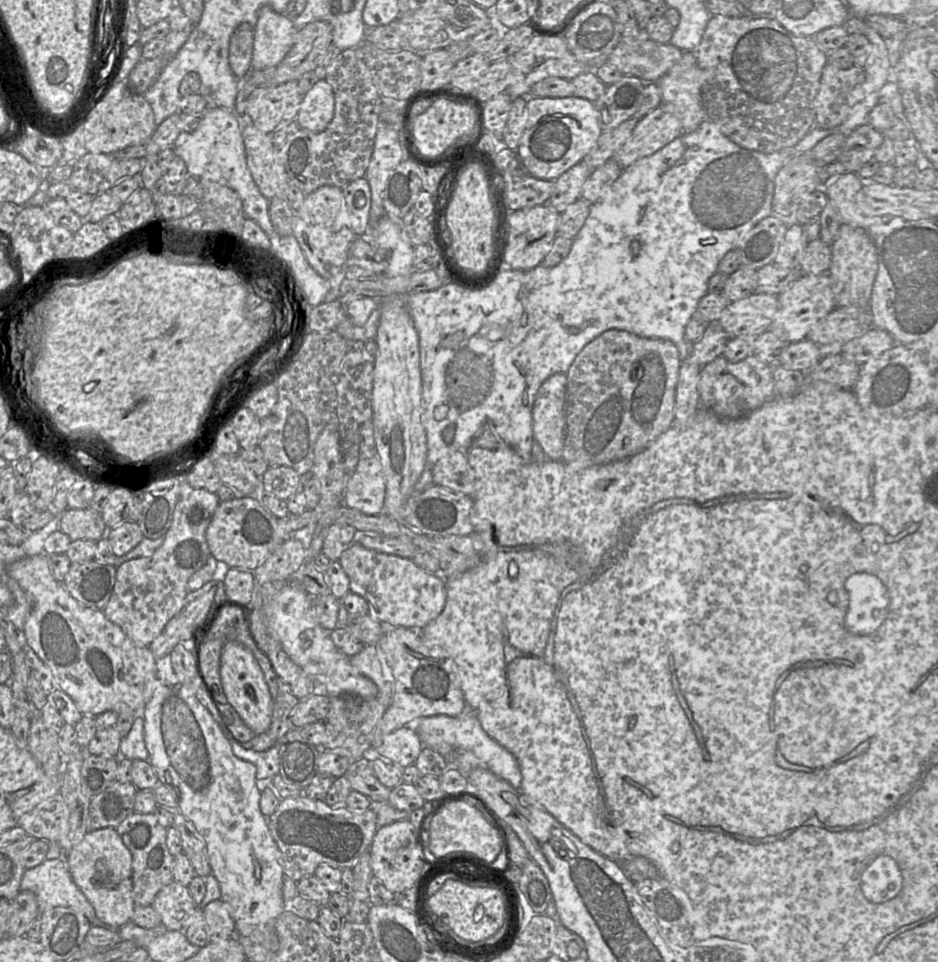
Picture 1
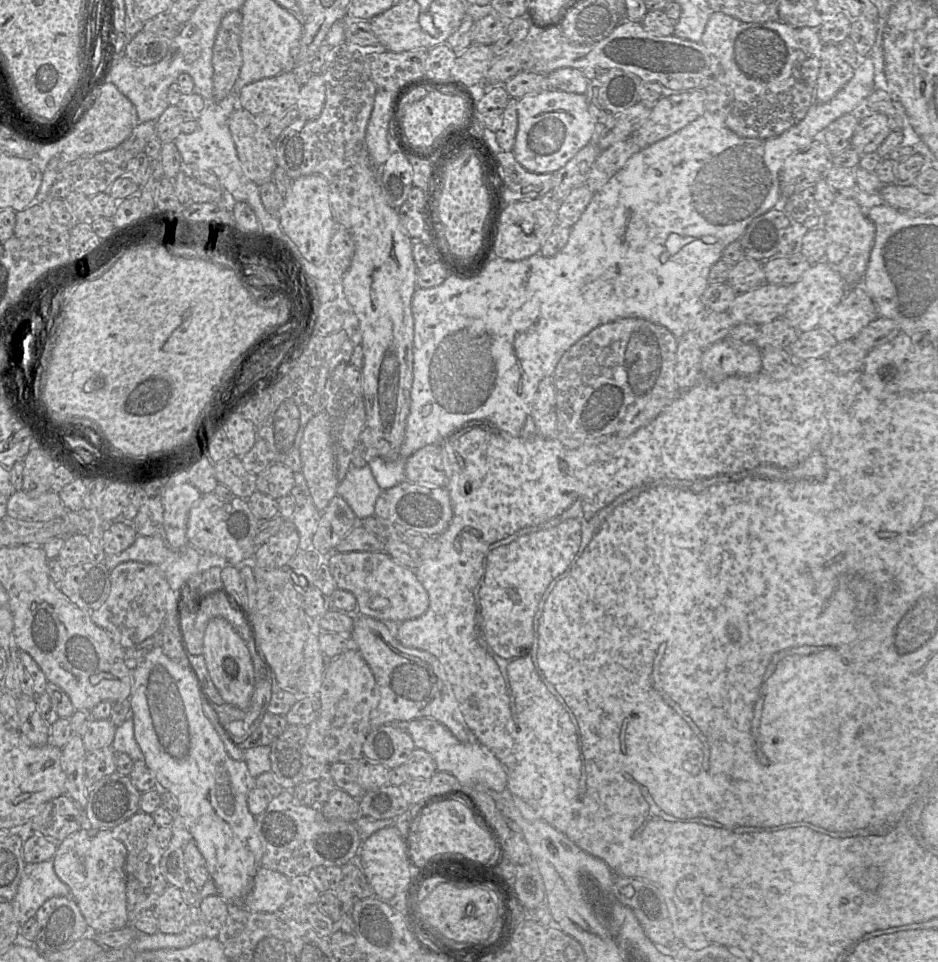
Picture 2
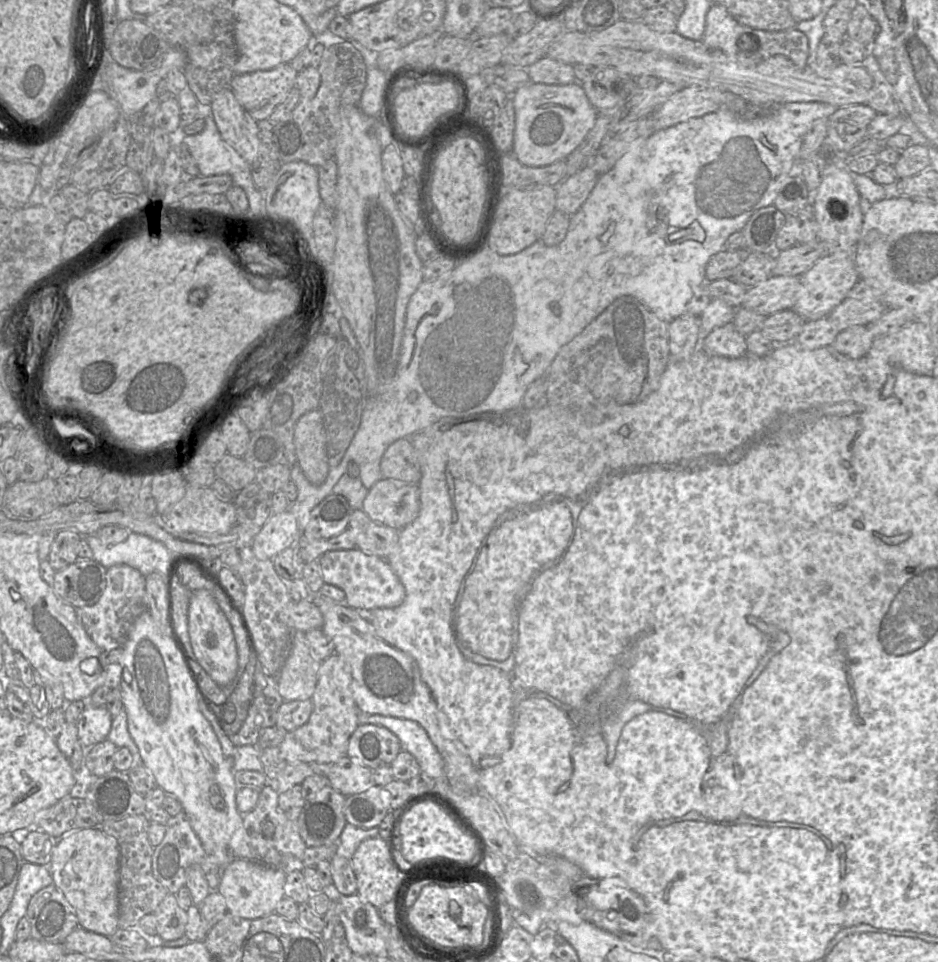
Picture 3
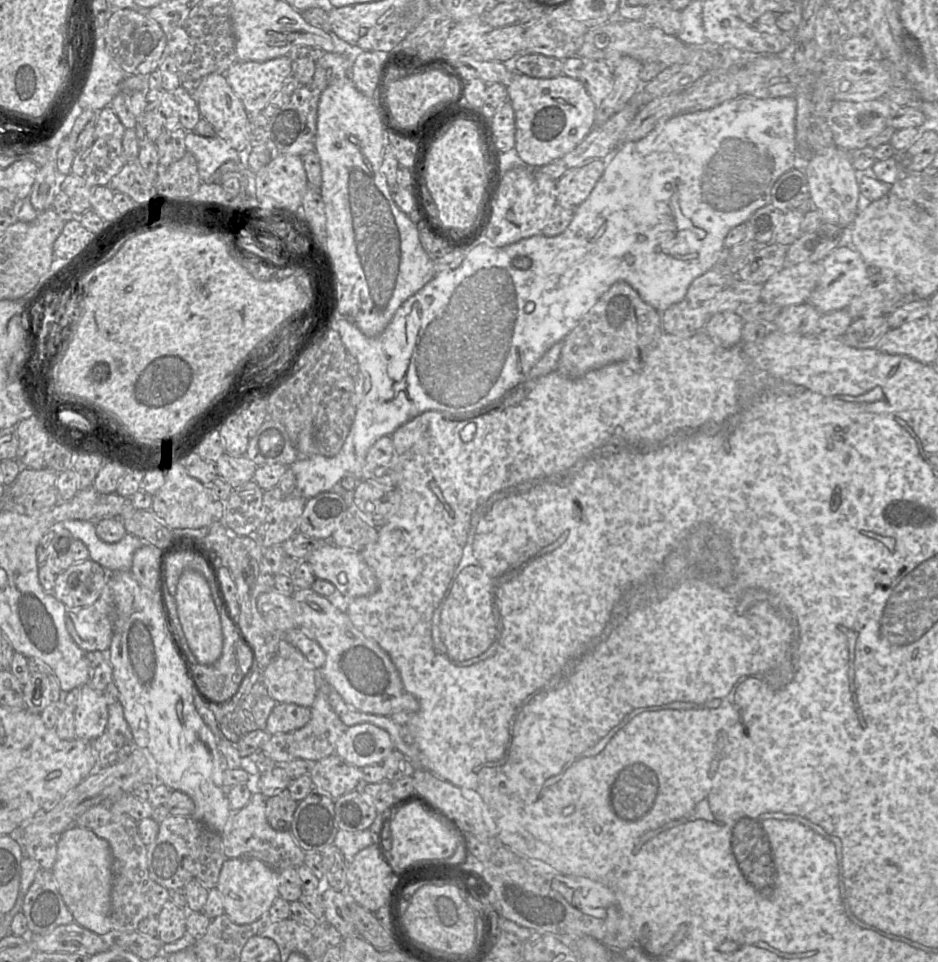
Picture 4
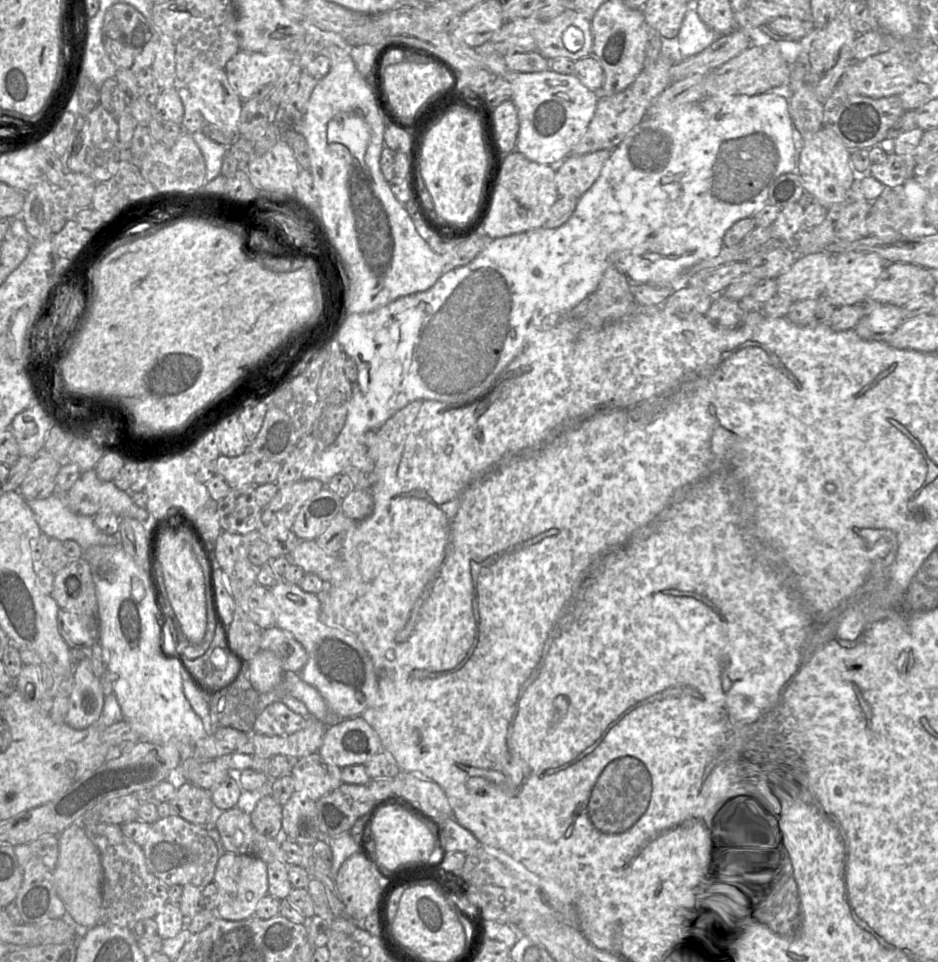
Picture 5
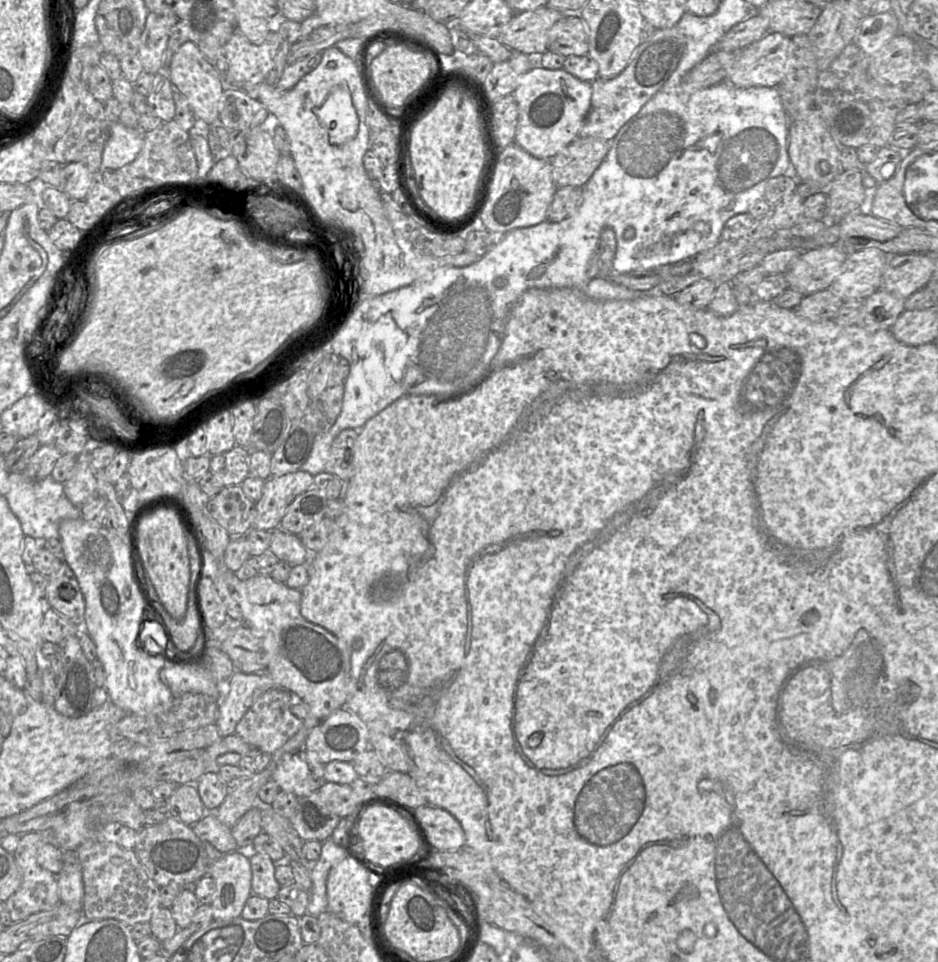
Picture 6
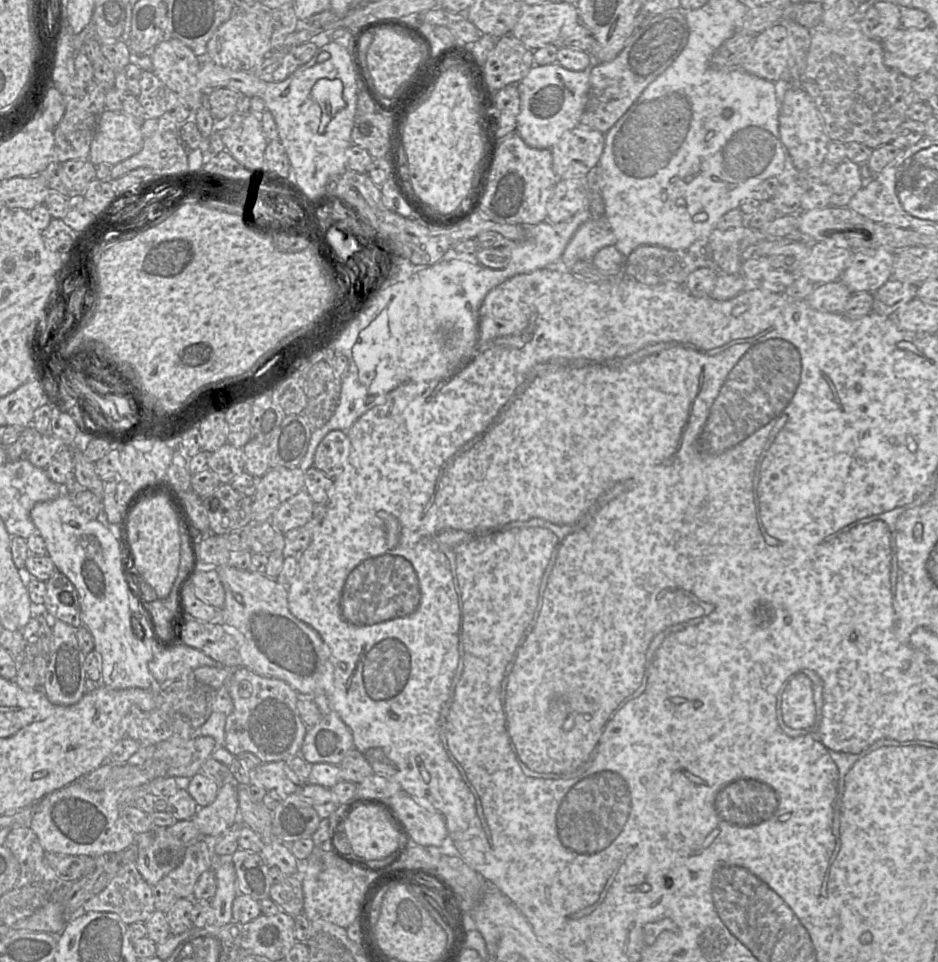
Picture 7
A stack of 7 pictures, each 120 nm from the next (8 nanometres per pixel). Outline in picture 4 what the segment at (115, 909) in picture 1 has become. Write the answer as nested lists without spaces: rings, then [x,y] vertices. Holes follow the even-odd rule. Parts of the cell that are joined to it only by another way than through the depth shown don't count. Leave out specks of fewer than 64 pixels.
[[[72,825],[57,837],[56,862],[51,872],[74,922],[99,936],[112,936],[112,854],[109,843],[96,836],[93,830]]]

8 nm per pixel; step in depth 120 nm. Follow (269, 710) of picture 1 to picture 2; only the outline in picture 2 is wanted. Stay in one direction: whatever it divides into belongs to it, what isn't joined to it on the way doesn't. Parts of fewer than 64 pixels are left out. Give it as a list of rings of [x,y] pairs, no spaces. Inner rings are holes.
[[[223,618],[211,619],[205,629],[203,653],[208,674],[225,703],[240,709],[250,706],[255,685],[254,667],[245,641]]]

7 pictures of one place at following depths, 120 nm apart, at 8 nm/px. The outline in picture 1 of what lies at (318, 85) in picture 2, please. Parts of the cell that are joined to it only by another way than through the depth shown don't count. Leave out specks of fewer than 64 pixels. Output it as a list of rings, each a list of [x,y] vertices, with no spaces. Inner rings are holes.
[[[325,79],[318,80],[305,93],[296,122],[301,128],[312,132],[322,132],[332,121],[334,111],[335,98],[332,87]]]

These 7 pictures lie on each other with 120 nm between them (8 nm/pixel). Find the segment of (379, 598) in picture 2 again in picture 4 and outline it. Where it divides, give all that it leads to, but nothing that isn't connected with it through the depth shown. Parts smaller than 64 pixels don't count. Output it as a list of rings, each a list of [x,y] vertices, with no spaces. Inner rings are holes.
[[[329,543],[313,551],[306,560],[317,579],[334,585],[347,600],[368,596],[378,590],[374,571],[360,552]]]

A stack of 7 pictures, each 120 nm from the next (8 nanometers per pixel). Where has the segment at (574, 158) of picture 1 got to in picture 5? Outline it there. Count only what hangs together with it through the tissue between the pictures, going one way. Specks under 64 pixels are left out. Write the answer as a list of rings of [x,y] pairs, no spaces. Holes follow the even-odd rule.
[[[498,53],[481,55],[485,59],[485,67],[494,76],[502,77],[511,84],[511,100],[519,121],[516,150],[538,164],[551,165],[563,161],[579,143],[592,120],[598,94],[584,86],[573,74],[560,74],[550,69],[530,73],[512,71]]]

